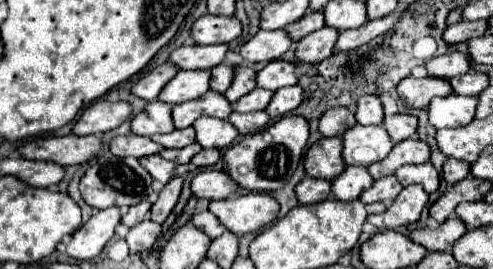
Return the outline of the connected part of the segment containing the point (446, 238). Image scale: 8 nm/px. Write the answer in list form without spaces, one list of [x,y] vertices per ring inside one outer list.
[[[452,217],[452,219],[446,219],[442,225],[438,225],[436,229],[428,229],[428,227],[414,229],[410,233],[410,239],[426,247],[428,251],[450,251],[454,241],[460,239],[464,233],[466,233],[464,223]]]

